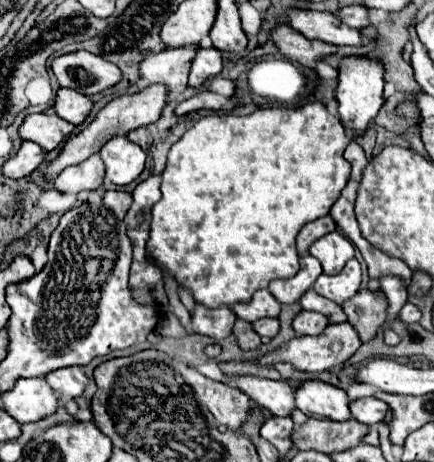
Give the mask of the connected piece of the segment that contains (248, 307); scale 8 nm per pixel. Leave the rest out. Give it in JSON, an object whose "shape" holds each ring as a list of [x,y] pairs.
{"shape":[[[257,290],[251,302],[233,306],[233,312],[245,322],[255,322],[259,318],[277,318],[281,312],[281,304],[273,298],[269,290]]]}

